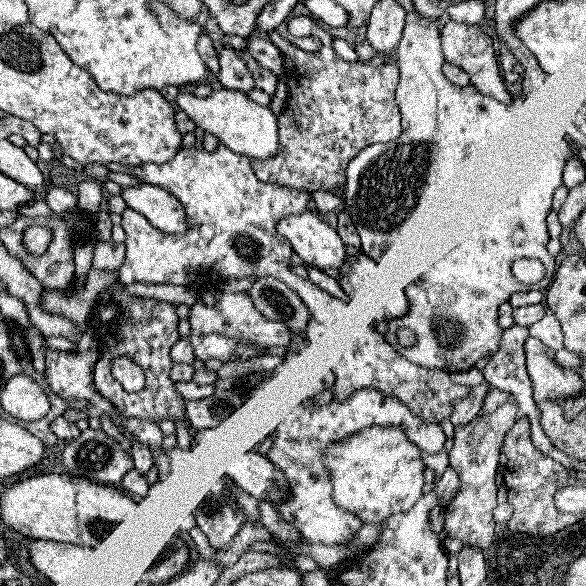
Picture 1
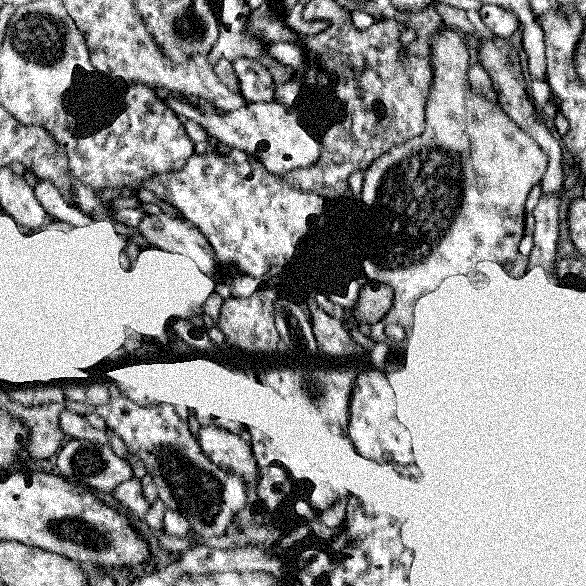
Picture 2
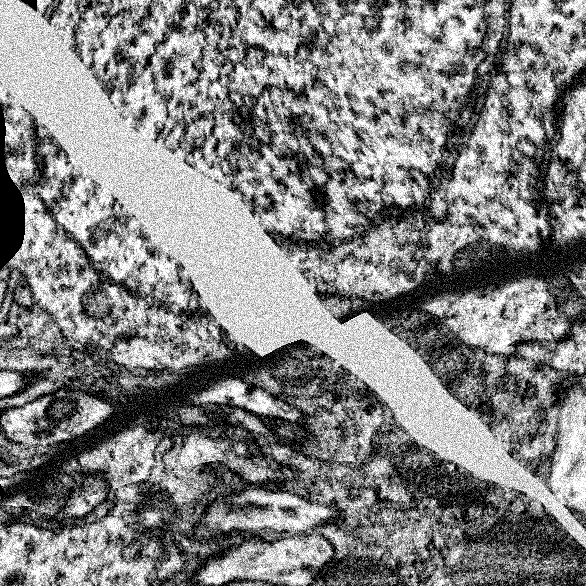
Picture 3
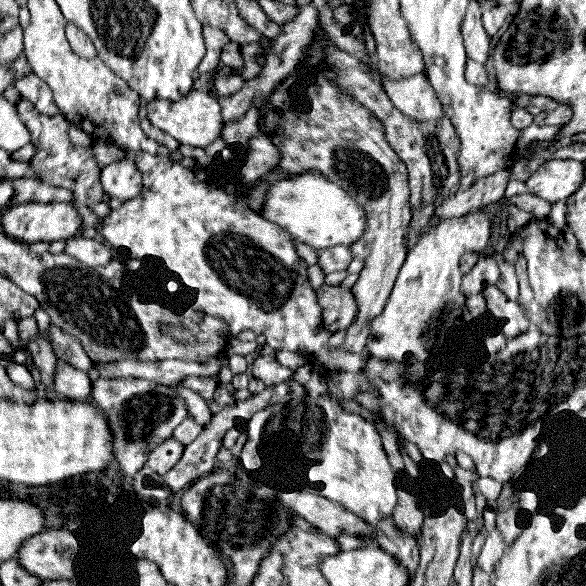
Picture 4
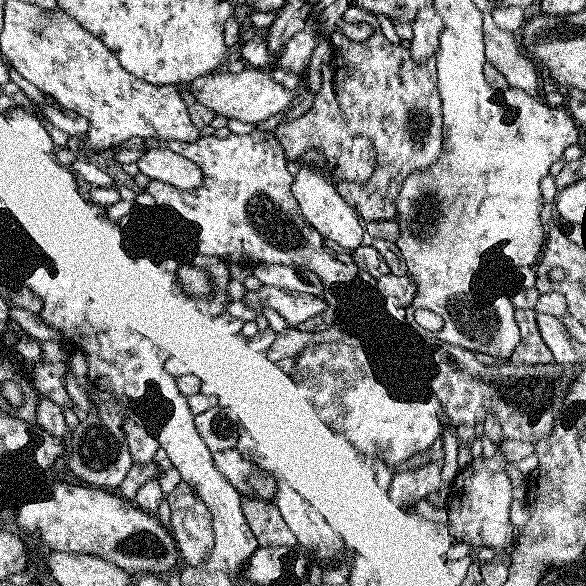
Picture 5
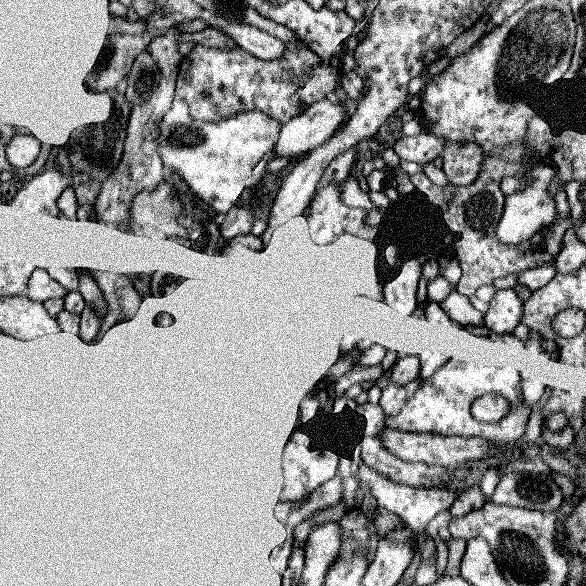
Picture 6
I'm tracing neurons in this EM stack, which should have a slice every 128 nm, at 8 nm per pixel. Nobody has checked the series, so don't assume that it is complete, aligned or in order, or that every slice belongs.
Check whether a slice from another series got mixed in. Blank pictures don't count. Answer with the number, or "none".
3

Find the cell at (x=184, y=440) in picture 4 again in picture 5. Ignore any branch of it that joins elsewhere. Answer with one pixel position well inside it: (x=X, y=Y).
(x=142, y=446)

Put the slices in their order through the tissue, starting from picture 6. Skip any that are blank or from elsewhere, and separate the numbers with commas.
6, 2, 1, 5, 4

